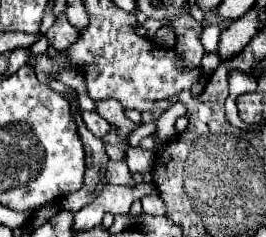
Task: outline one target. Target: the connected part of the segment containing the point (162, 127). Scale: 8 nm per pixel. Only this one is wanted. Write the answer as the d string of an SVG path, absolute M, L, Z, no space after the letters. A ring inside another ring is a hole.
M175 103L167 111L163 112L156 120L157 130L155 135L158 139L166 142L175 133L175 121L180 115L187 113L186 107L182 103Z

